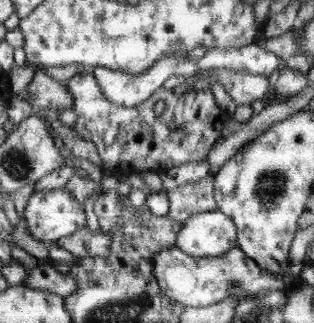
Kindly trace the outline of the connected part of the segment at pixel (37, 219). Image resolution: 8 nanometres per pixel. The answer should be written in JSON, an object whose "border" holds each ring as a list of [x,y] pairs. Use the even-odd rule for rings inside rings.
{"border":[[[61,186],[51,191],[34,191],[27,201],[24,213],[28,219],[28,230],[43,242],[58,242],[86,226],[86,212],[83,204],[68,189]]]}

